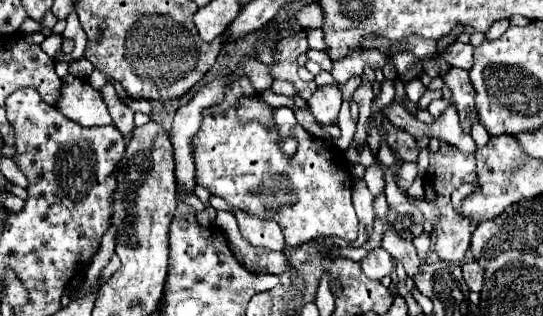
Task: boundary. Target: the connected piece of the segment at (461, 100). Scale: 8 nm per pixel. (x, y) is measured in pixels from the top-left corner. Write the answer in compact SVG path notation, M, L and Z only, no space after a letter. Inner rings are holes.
M450 68L448 74L444 76L444 82L452 90L452 98L454 98L454 104L458 108L462 128L466 132L470 132L470 126L478 118L478 114L476 114L476 106L474 106L476 90L472 88L468 72L462 68Z

